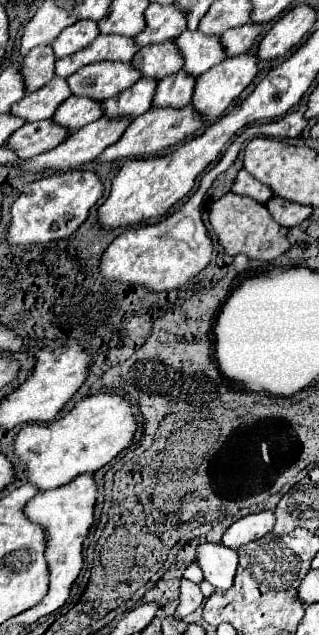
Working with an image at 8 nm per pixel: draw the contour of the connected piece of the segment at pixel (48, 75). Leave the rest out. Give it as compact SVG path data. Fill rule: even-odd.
M39 45L21 63L21 73L25 77L27 91L37 91L47 85L55 75L55 55L51 45Z

